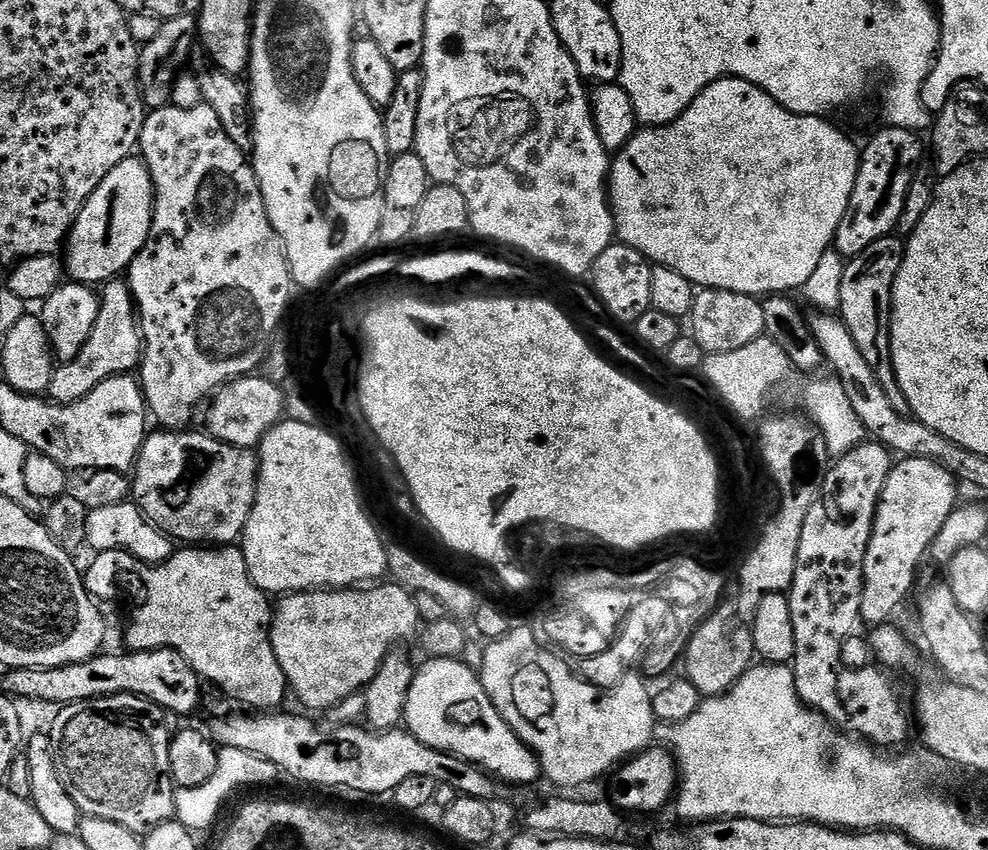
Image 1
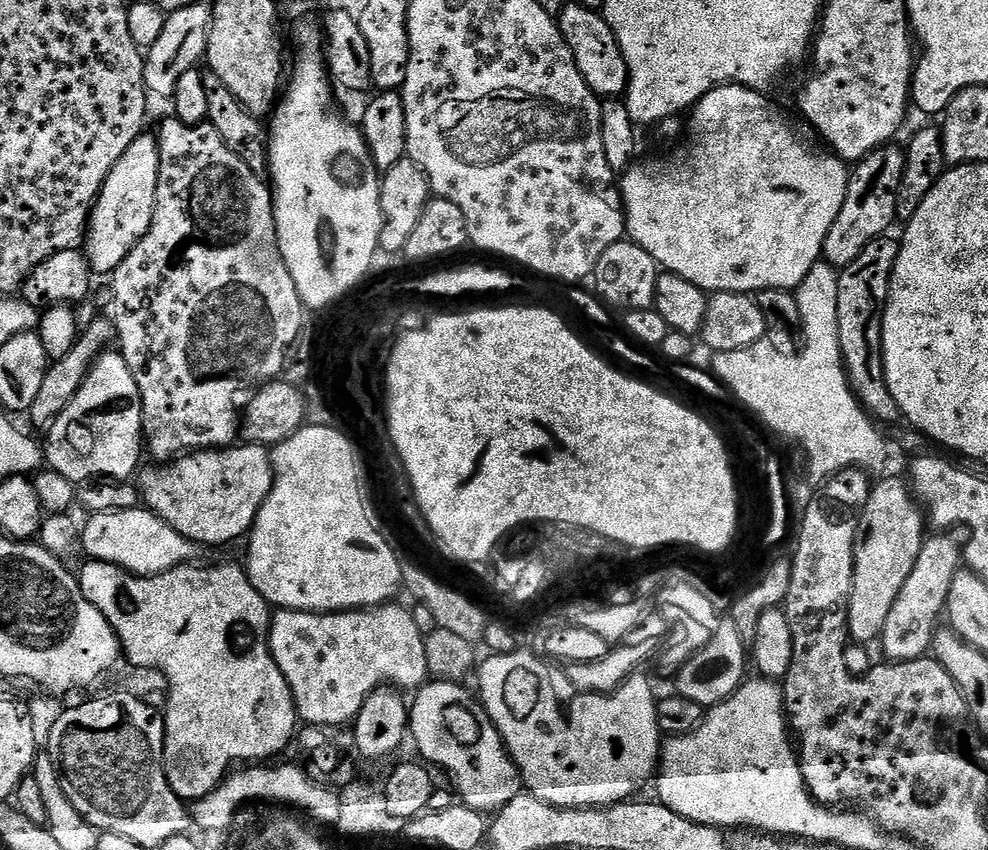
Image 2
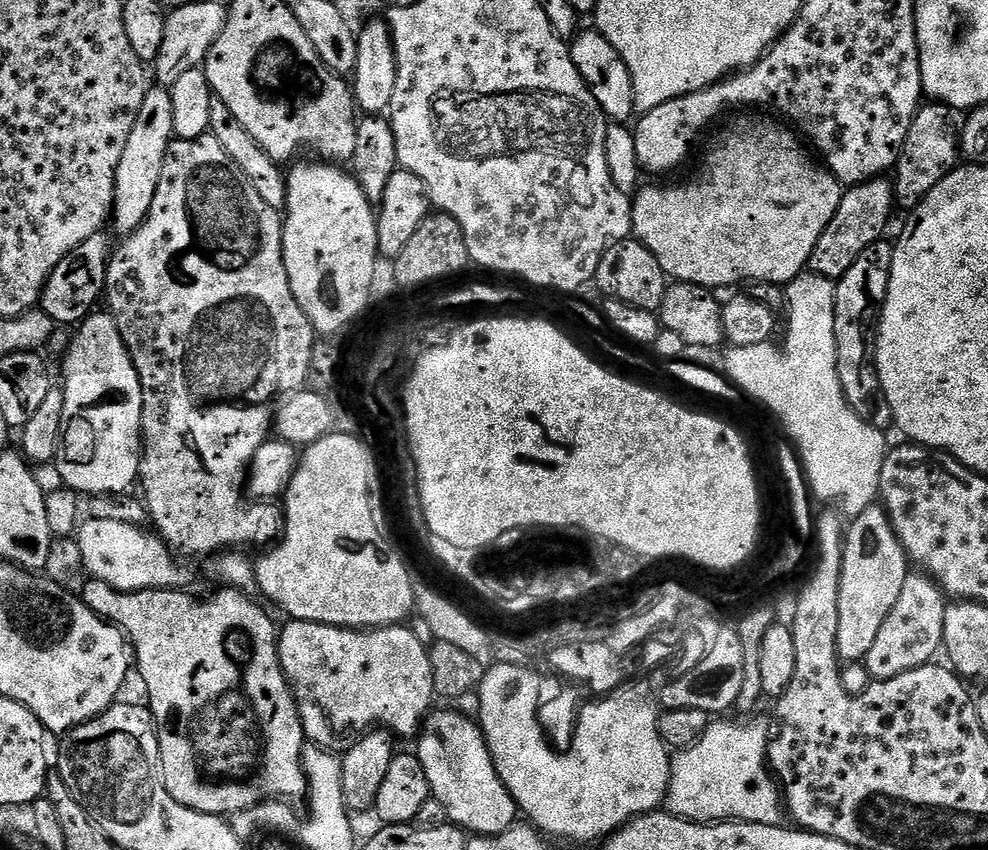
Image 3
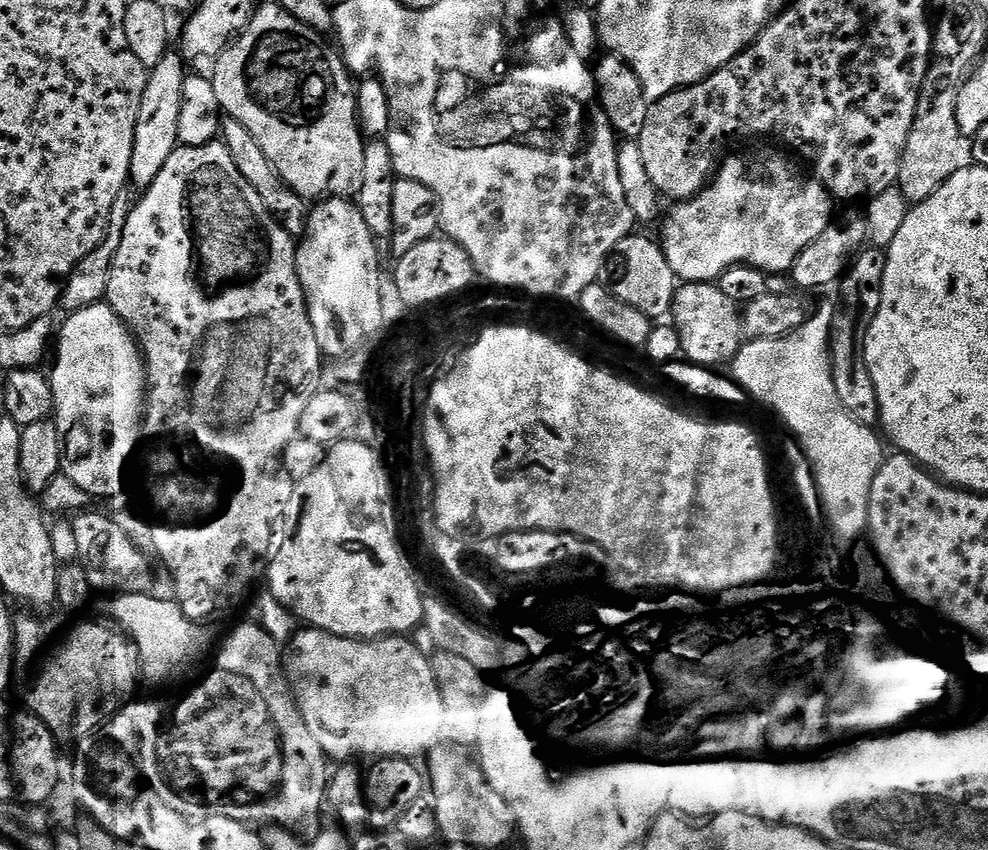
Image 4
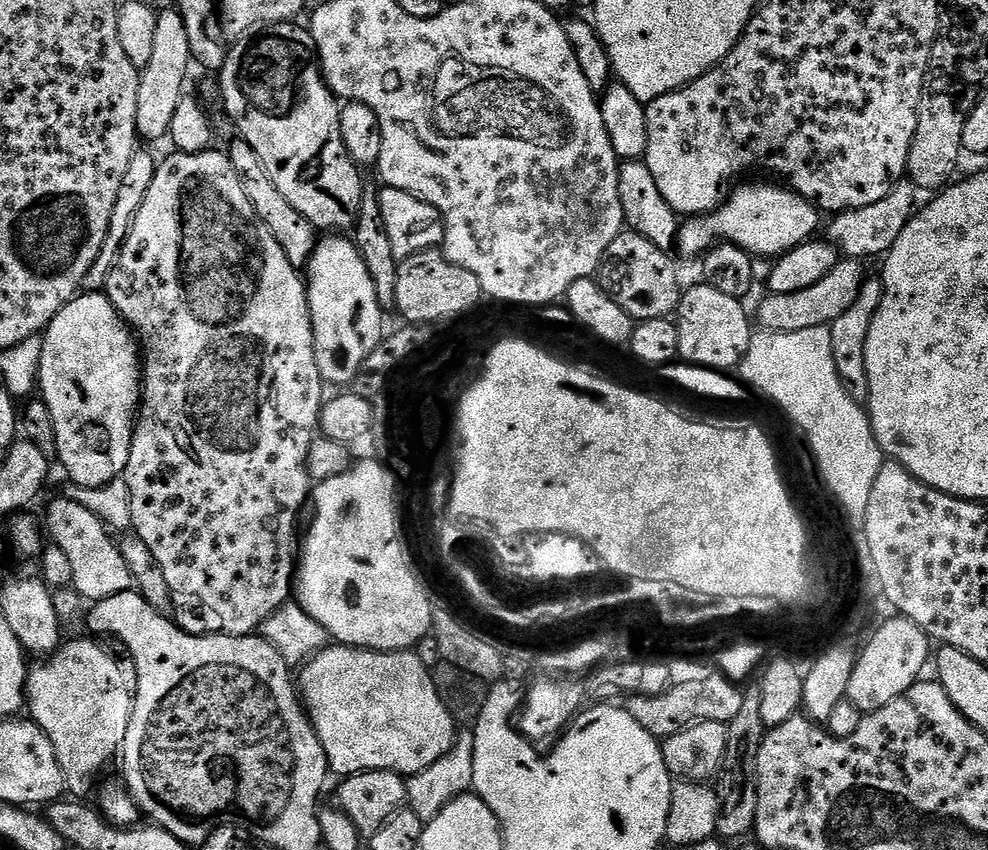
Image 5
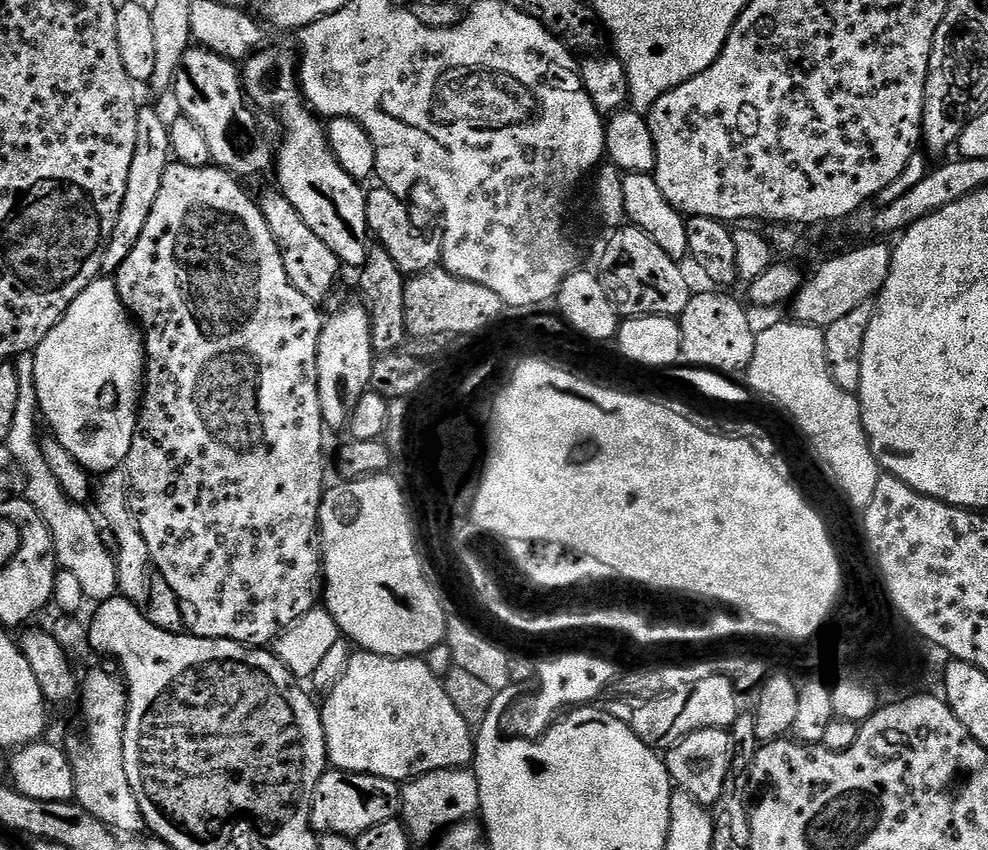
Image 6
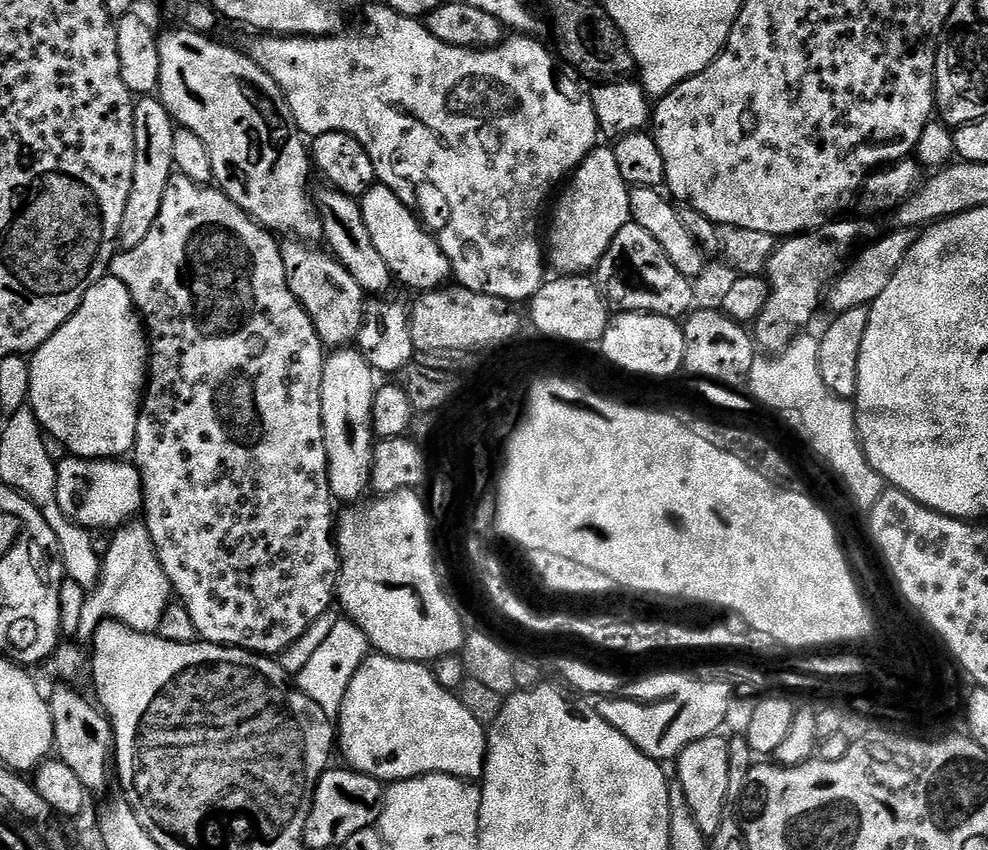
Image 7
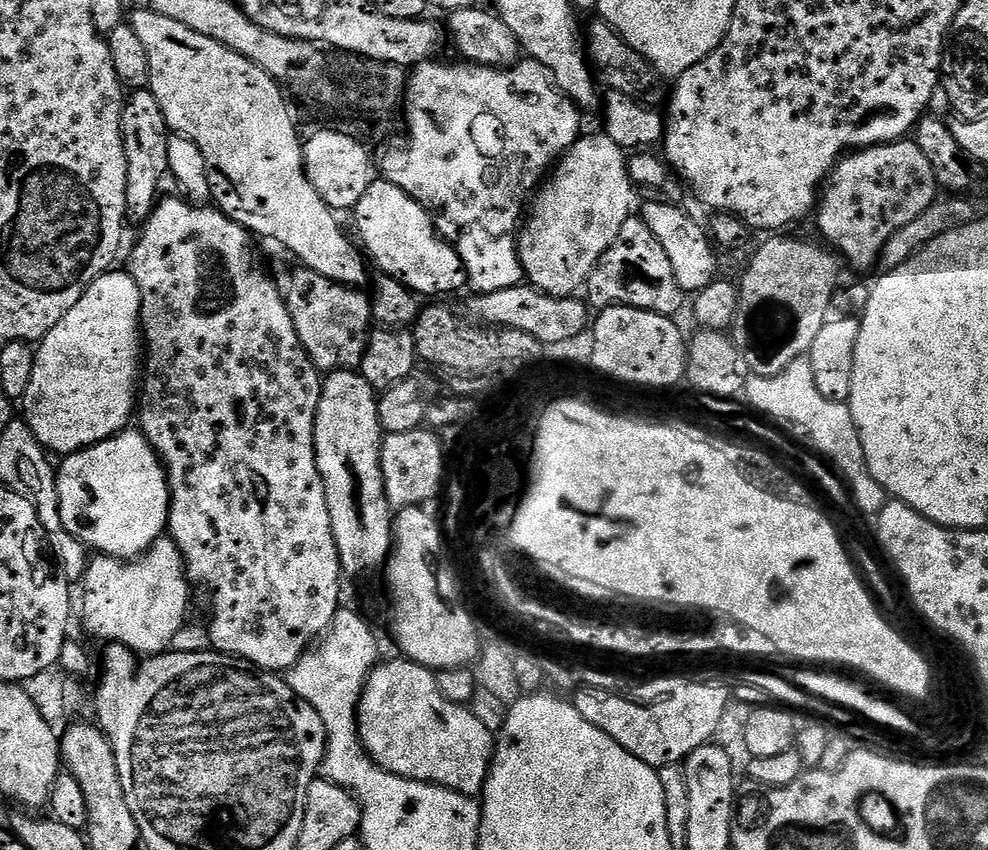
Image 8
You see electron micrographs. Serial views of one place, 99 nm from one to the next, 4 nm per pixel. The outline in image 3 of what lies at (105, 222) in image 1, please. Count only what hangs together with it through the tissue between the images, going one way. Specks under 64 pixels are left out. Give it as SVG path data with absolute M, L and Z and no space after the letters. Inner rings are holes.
M164 86L149 87L146 98L142 98L142 110L138 110L138 118L134 118L134 130L130 130L126 150L122 150L122 162L118 162L114 224L116 220L120 234L134 231L143 220L148 219L154 190L158 190L158 178L162 178L162 162L174 139L173 130L174 114L170 107L169 89Z

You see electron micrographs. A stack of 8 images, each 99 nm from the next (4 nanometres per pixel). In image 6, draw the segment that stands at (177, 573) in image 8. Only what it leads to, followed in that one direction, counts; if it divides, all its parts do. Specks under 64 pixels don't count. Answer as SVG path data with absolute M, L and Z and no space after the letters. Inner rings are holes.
M123 467L115 468L112 472L105 472L99 477L98 487L94 492L94 501L100 507L99 515L104 515L103 523L116 531L116 544L114 555L118 582L116 587L119 595L134 604L143 605L148 598L148 585L150 579L150 565L152 559L146 546L146 538L142 538L142 530L138 530L138 522L134 518L132 508L128 505L128 474Z

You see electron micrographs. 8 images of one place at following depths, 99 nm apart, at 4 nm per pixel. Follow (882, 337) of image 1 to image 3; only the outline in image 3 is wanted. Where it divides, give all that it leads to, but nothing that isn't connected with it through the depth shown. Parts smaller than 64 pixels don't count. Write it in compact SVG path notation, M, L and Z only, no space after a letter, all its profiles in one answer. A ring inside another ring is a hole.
M881 238L866 246L858 262L854 262L850 270L846 270L841 280L835 281L836 305L834 306L838 382L854 414L858 414L866 424L874 426L883 433L887 433L893 427L890 402L886 402L884 392L880 388L880 375L876 365L876 334L880 330L880 315L890 286L892 265L893 245L887 244L886 241L887 239Z

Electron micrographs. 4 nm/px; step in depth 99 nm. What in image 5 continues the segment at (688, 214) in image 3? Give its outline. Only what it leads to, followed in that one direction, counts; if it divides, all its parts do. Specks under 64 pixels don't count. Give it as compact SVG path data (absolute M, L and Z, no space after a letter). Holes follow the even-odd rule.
M744 184L741 188L733 187L716 211L685 219L680 225L679 255L684 258L700 258L717 242L727 242L736 244L756 258L779 258L791 248L797 248L804 241L813 239L822 219L820 209L791 188L776 184Z

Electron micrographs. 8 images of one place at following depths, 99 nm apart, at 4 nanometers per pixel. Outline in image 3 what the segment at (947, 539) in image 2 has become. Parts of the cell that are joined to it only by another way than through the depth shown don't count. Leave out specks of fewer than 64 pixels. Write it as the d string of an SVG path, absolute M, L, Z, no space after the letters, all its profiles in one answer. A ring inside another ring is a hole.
M919 570L909 571L898 594L898 602L894 602L894 610L890 610L886 622L882 622L878 638L874 638L874 646L870 646L868 655L862 660L873 681L889 680L906 670L929 663L935 657L932 655L941 651L947 609L944 589L931 576Z

